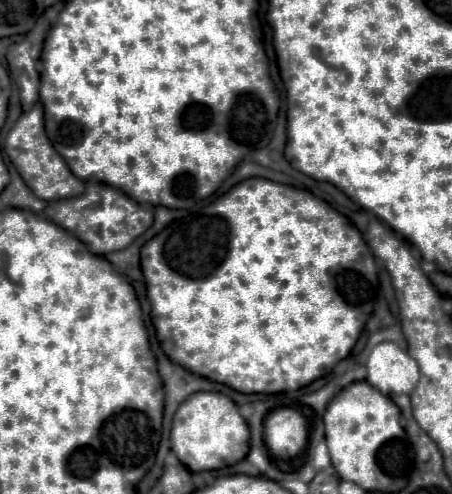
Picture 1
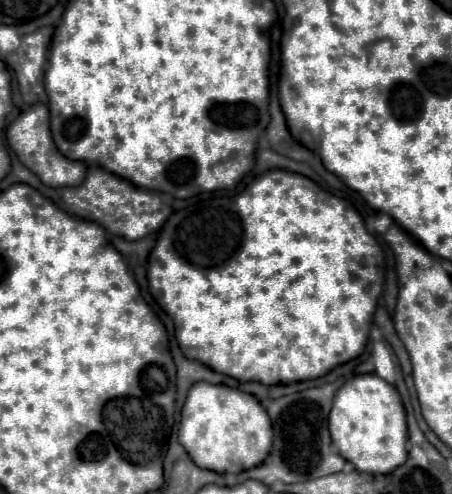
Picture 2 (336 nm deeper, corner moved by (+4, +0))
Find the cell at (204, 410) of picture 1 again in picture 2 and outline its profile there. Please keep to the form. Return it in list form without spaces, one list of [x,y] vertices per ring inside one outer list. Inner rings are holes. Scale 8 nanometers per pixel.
[[[196,382],[182,408],[182,420],[180,420],[180,432],[178,432],[178,442],[186,448],[190,458],[206,470],[214,472],[244,472],[250,470],[258,464],[264,462],[264,458],[270,454],[272,448],[272,436],[274,436],[274,426],[270,422],[270,416],[262,408],[262,404],[246,392],[240,392],[236,388],[224,386],[224,384],[208,384],[208,382]]]

